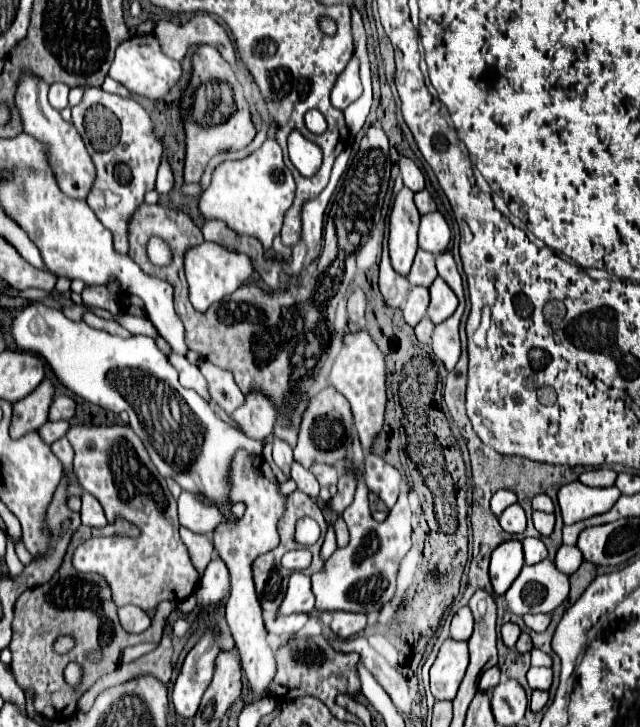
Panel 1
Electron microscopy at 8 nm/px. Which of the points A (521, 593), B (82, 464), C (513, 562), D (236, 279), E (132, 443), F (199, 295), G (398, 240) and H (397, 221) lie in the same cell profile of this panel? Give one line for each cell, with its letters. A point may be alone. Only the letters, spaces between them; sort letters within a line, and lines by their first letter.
A
B E
C
D F
G H

